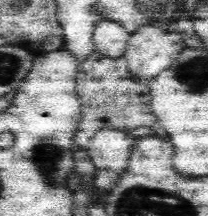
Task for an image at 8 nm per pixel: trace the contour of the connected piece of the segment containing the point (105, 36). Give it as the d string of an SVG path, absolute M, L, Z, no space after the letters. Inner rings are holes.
M101 17L94 28L93 44L104 57L120 58L125 55L130 35L120 23Z

